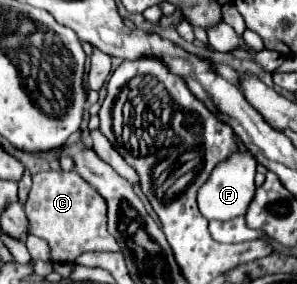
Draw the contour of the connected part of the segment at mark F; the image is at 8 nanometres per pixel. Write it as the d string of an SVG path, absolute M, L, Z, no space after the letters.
M237 151L235 155L231 155L225 163L219 163L211 177L205 181L205 185L201 187L201 191L197 193L197 201L199 201L199 211L203 213L205 219L217 219L217 221L227 221L227 219L235 219L245 215L249 203L253 201L255 195L255 167L257 161L253 159L253 155L249 153L241 153Z

